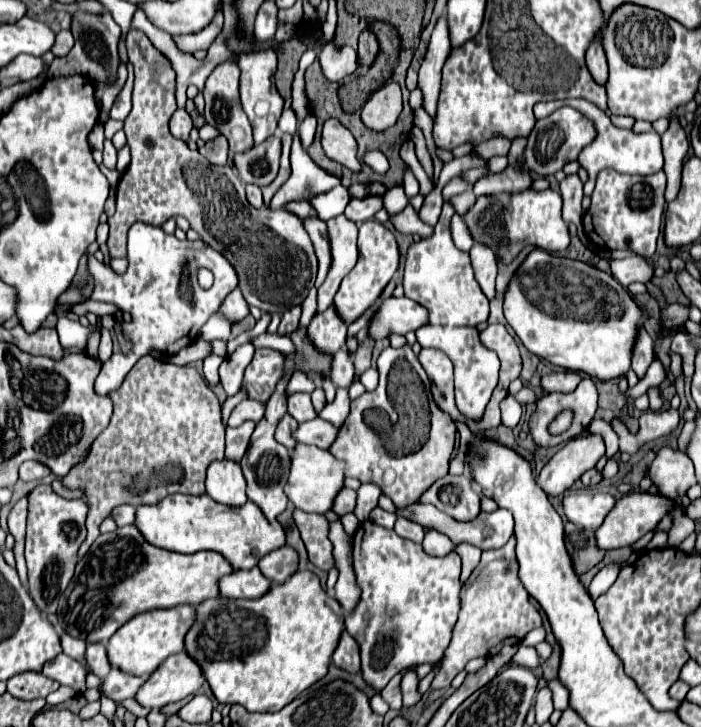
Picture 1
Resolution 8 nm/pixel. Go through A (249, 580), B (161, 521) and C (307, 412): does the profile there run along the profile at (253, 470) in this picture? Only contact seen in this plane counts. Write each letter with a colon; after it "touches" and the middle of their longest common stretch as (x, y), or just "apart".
A: apart
B: touches (262, 510)
C: touches (286, 404)

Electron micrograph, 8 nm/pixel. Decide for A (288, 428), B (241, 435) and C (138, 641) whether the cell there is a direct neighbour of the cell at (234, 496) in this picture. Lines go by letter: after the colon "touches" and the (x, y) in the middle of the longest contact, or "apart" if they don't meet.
A: apart
B: touches (231, 460)
C: apart

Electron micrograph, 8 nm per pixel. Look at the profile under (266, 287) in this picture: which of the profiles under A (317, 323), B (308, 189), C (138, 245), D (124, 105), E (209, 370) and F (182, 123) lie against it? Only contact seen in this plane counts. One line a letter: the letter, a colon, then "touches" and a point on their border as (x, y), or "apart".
A: apart
B: touches (276, 209)
C: touches (224, 257)
D: touches (133, 88)
E: apart
F: touches (171, 132)

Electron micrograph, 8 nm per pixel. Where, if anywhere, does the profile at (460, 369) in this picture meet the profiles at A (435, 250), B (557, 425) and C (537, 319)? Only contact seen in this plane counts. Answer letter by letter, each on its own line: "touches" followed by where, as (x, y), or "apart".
A: touches (452, 325)
B: apart
C: apart

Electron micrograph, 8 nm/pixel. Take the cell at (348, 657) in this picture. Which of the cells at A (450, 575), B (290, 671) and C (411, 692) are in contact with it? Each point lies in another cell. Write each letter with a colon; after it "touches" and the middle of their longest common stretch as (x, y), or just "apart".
A: touches (358, 647)
B: touches (336, 646)
C: apart

